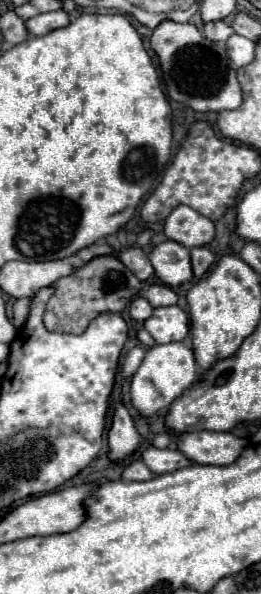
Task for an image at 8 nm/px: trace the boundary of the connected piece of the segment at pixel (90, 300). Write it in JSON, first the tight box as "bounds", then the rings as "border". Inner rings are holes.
{"bounds":[44,256,142,334],"border":[[[100,256],[78,268],[74,274],[54,282],[54,296],[46,304],[44,326],[50,332],[82,334],[100,312],[122,312],[140,292],[142,282],[116,258]]]}

